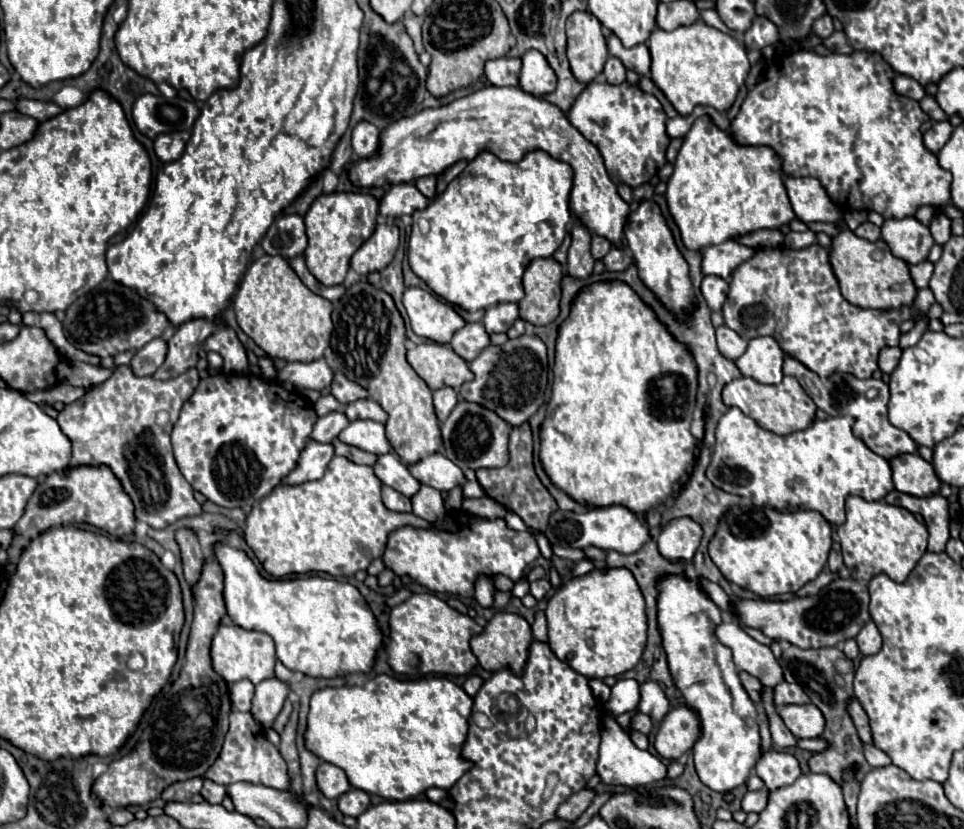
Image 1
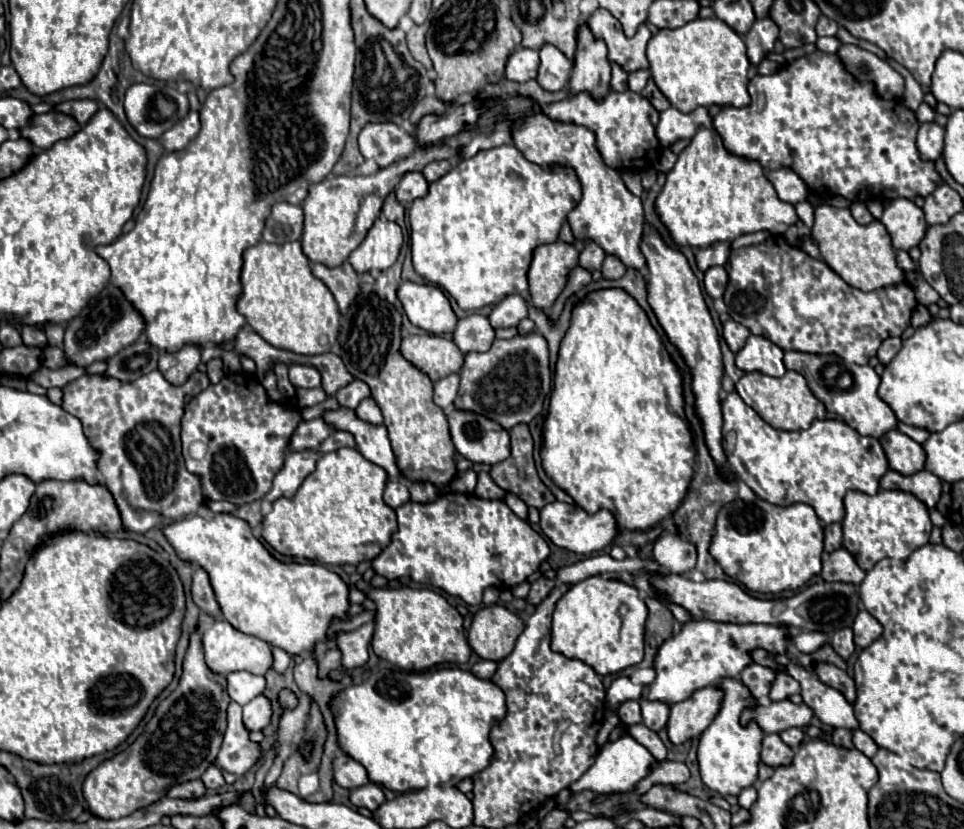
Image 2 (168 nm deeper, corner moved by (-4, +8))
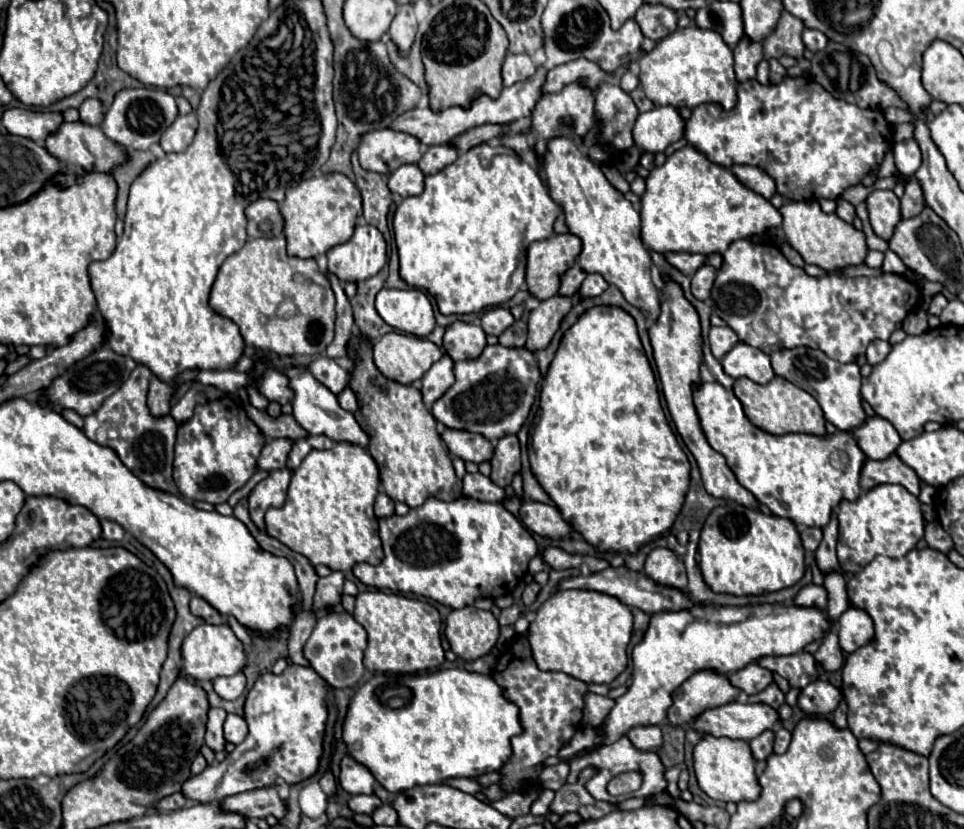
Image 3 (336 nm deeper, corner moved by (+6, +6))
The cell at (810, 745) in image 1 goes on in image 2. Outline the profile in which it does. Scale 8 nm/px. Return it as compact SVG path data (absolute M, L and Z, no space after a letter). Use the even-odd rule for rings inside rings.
M856 729L856 731L852 733L852 743L854 743L854 747L856 747L858 751L862 751L866 757L872 757L872 755L878 751L878 745L876 745L864 731L860 731L860 729Z

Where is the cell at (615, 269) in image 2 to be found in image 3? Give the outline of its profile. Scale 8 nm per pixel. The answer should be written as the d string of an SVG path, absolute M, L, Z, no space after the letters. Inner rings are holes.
M586 275L584 283L580 287L580 295L586 297L586 299L588 297L598 297L598 295L602 295L606 291L606 287L608 287L608 283L606 283L606 279L602 275Z

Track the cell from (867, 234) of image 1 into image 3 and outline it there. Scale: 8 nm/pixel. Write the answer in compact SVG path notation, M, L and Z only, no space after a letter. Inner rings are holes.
M836 199L836 215L840 219L844 219L846 223L852 223L856 217L856 209L852 203L848 203L846 199Z

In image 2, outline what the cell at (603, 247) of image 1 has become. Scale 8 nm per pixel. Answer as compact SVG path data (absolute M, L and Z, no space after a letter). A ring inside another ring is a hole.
M586 241L584 249L580 253L580 265L590 269L590 271L596 271L596 269L600 269L604 257L606 257L606 253L600 245L596 245L594 241Z

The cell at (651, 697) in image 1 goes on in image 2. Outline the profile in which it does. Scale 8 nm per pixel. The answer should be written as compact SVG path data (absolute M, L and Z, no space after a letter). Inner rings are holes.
M642 697L640 701L640 707L642 707L642 719L644 719L644 725L654 729L654 731L660 731L666 721L668 721L668 705L664 701L650 701L646 697Z

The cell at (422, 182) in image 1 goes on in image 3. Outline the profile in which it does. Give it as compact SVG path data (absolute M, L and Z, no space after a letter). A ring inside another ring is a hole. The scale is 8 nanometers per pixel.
M444 143L444 145L432 145L428 147L428 151L422 155L418 167L422 169L424 175L434 175L438 171L442 171L446 165L454 163L458 157L458 149L452 143Z

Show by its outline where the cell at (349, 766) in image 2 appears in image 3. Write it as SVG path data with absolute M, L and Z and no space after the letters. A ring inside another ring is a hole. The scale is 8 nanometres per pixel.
M344 757L340 765L340 785L350 795L370 795L374 791L376 779L366 765L354 761L352 757Z

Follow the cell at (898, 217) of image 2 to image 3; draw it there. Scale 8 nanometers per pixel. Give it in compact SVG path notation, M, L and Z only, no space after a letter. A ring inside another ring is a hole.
M876 189L866 197L866 209L870 217L870 225L878 237L888 241L892 235L892 227L902 219L900 201L890 189Z

